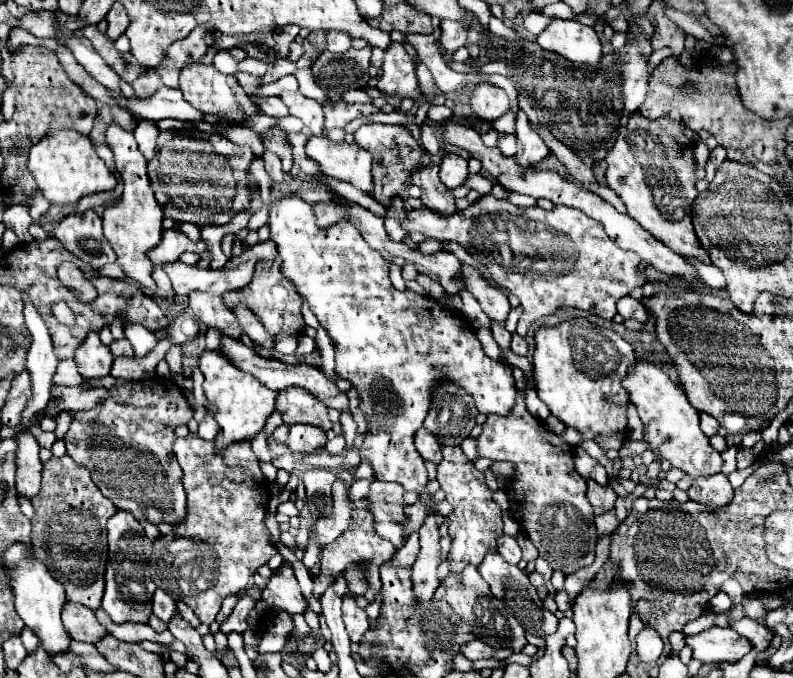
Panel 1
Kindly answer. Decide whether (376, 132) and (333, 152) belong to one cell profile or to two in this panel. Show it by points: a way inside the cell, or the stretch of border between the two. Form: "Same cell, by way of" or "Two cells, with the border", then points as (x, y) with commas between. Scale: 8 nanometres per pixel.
Two cells, with the border (355, 142), (357, 143), (357, 145), (360, 145), (363, 149), (369, 151), (369, 153), (371, 153), (372, 155), (372, 180), (374, 183), (372, 196)

